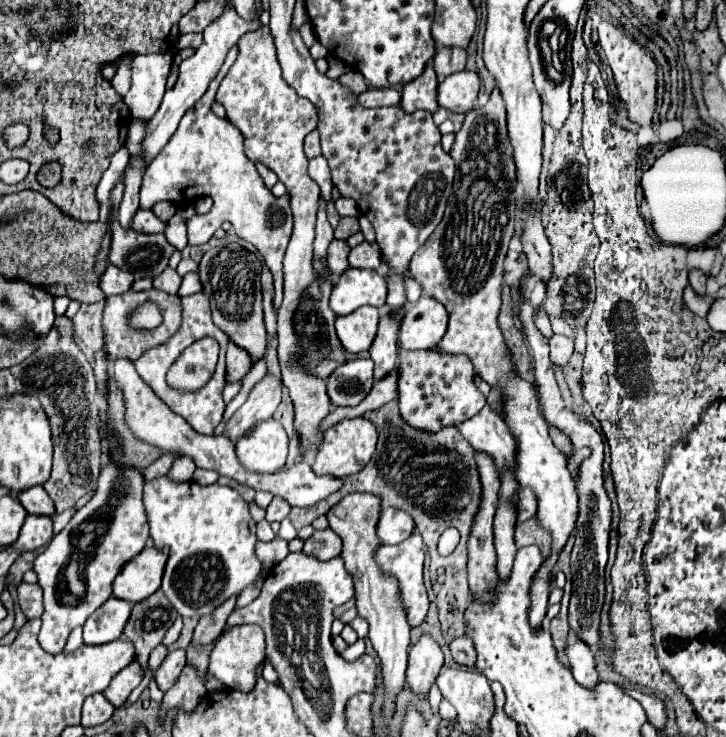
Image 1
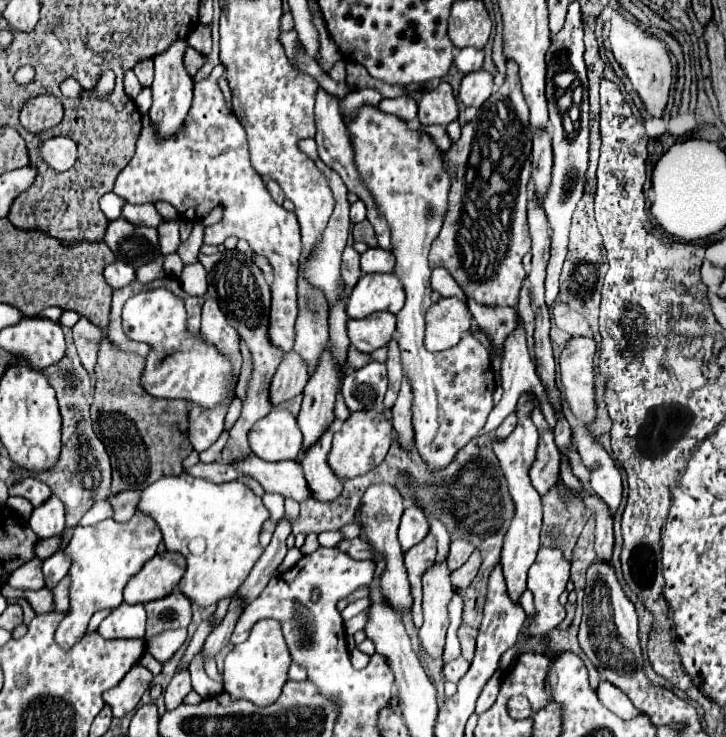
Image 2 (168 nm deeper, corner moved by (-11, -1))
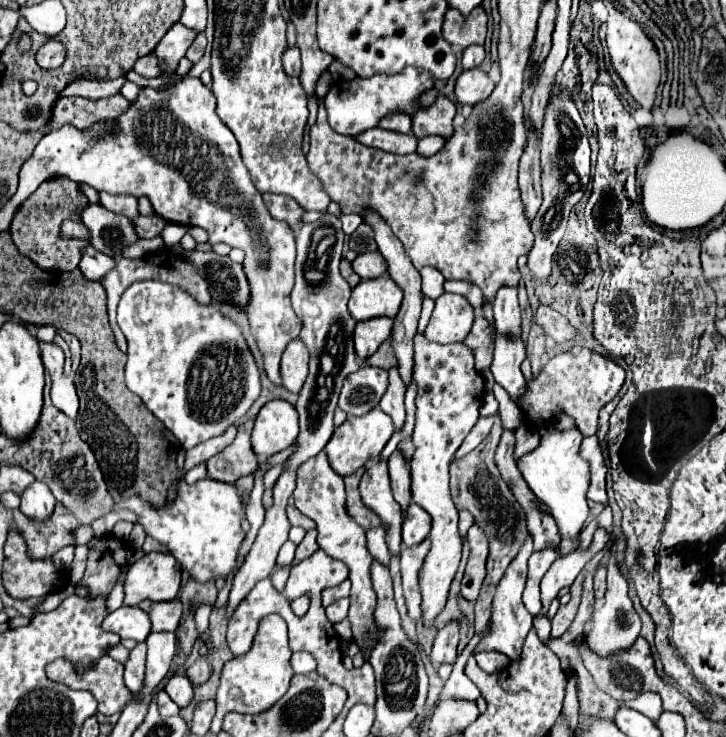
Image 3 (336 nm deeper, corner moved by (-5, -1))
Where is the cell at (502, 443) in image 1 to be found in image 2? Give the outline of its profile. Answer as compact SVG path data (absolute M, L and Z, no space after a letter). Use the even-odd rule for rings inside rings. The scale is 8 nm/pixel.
M524 392L517 403L516 413L518 422L515 431L505 439L505 441L495 441L493 449L495 455L501 463L503 475L507 479L507 487L509 493L515 501L515 517L511 521L511 529L507 531L505 537L505 545L501 551L501 569L503 569L503 577L505 577L505 585L507 585L507 593L511 597L511 601L519 603L521 595L527 589L527 571L535 561L535 555L539 551L539 531L541 531L541 497L535 491L535 487L529 481L529 467L535 459L535 451L537 451L537 427L531 421L531 411L535 407L535 399L531 394Z

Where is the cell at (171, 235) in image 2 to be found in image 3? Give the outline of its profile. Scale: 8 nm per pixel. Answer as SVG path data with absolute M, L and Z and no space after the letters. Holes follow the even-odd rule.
M139 215L137 219L133 219L133 225L135 225L135 231L141 239L151 239L151 237L161 235L167 221L163 217L141 217Z

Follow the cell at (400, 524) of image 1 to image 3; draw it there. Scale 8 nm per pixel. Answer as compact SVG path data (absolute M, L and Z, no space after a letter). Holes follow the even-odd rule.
M409 505L403 517L403 545L413 547L421 543L431 529L431 517L419 505Z

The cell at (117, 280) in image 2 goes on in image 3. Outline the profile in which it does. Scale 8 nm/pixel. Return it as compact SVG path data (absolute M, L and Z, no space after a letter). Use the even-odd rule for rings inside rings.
M87 247L87 249L83 249L79 269L89 281L101 281L101 277L105 277L105 273L109 269L113 269L113 265L115 265L113 257L105 255L105 253L99 253L93 247Z

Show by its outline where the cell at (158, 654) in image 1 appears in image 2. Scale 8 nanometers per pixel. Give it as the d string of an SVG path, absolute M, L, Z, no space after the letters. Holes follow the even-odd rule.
M145 651L139 659L139 663L146 667L151 673L158 675L163 667L163 664L159 663L150 653Z

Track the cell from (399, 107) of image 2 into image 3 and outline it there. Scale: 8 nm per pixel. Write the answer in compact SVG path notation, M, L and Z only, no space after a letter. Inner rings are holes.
M389 113L389 115L385 115L385 119L379 121L379 127L409 133L411 131L411 117L407 113Z

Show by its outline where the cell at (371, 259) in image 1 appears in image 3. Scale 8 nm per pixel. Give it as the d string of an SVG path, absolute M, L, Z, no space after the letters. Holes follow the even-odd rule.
M379 251L359 253L357 259L353 261L353 269L361 279L375 279L375 277L381 277L387 273L385 259L381 257Z

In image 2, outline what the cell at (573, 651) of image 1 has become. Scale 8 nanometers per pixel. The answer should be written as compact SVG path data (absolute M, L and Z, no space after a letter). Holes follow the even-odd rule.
M601 681L599 689L597 689L597 695L599 695L599 701L607 709L611 709L615 715L619 715L625 721L635 719L641 713L637 707L631 705L631 701L625 697L623 691L615 689L615 685L607 685L607 681Z

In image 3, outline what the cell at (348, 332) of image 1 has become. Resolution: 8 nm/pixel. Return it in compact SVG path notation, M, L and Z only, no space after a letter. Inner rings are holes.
M373 317L369 321L359 321L353 331L355 351L359 359L367 359L377 351L377 347L389 339L393 327L393 319L389 317Z

